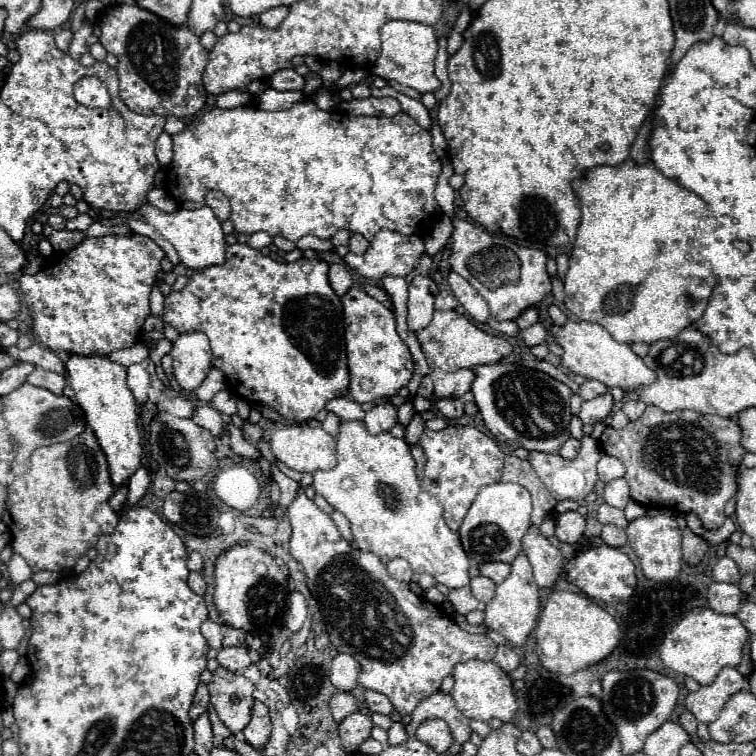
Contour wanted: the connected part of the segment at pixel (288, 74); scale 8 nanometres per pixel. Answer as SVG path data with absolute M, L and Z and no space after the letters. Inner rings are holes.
M281 69L271 75L271 87L277 91L301 91L305 79L295 73L295 69Z

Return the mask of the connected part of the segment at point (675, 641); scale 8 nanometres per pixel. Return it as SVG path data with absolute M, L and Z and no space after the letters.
M707 607L693 609L673 625L659 647L659 657L664 667L662 674L674 679L677 675L692 677L701 685L709 685L723 667L737 667L741 663L741 651L747 637L749 631L735 615L721 615Z

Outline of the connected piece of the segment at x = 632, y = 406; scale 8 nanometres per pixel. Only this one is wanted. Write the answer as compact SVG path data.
M629 399L629 401L625 401L623 403L623 411L625 411L625 415L629 417L629 419L639 419L641 417L641 413L645 411L645 403L643 401L639 401L639 399Z

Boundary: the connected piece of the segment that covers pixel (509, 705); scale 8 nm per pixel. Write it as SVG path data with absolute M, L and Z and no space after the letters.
M471 659L471 661L459 663L453 669L453 679L455 679L455 687L453 687L451 695L457 703L457 709L465 717L479 719L479 721L489 721L493 717L499 717L503 723L513 721L513 717L517 713L517 699L515 699L515 693L513 693L511 679L493 661Z

